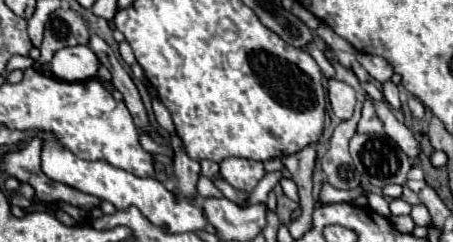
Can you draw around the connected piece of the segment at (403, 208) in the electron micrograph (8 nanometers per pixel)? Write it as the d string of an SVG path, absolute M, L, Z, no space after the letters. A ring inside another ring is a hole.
M401 198L389 200L389 208L391 208L391 216L405 216L411 210L411 206L407 202L403 202Z

